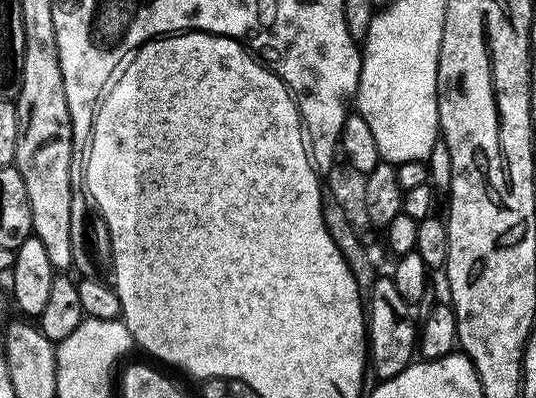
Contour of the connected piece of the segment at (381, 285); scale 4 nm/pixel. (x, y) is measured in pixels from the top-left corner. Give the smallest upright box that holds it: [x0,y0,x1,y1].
[366,277,418,379]

